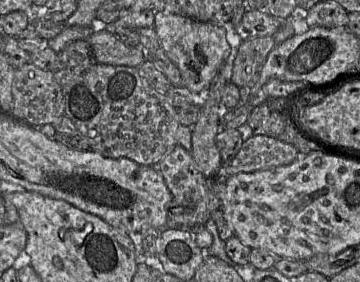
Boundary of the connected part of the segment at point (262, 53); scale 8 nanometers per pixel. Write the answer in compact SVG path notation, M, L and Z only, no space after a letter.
M272 36L243 40L234 60L230 81L239 88L253 87L269 53L277 45Z

